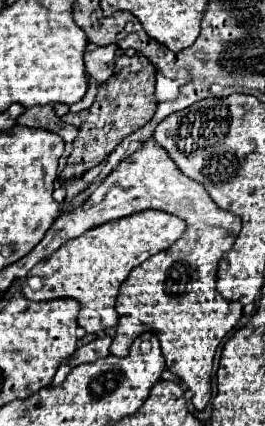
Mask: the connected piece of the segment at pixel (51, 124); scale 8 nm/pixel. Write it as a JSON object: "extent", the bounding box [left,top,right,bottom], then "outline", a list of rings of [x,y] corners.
{"extent":[18,105,78,143],"outline":[[[36,105],[36,107],[26,109],[26,113],[18,119],[18,125],[54,131],[54,133],[62,135],[66,143],[72,143],[72,141],[76,139],[76,135],[78,135],[78,129],[74,129],[72,125],[66,125],[66,123],[54,113],[52,105]]]}

